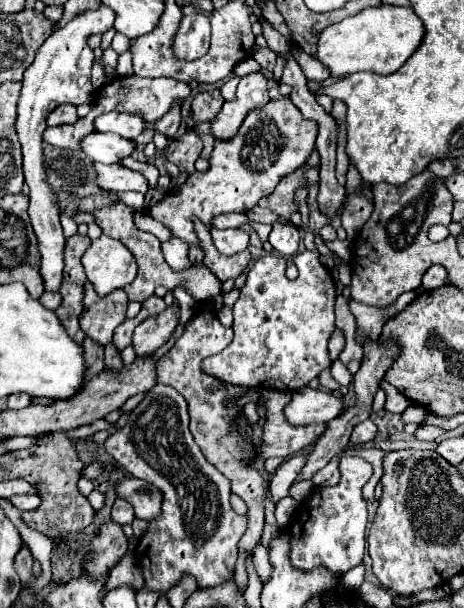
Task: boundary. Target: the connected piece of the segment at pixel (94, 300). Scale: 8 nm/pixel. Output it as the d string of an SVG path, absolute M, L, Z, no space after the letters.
M86 284L84 310L80 314L80 328L98 344L108 344L112 340L114 328L126 320L128 296L124 290L114 290L112 294L100 298L92 284Z

